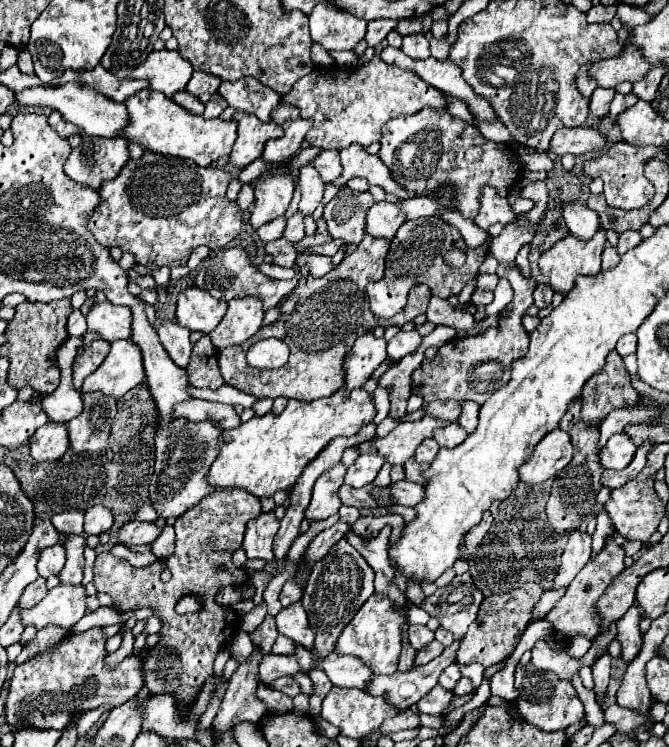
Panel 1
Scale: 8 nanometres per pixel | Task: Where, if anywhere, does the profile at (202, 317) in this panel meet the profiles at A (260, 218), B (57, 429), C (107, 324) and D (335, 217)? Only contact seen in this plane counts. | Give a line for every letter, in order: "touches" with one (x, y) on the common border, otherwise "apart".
A: apart
B: apart
C: apart
D: apart

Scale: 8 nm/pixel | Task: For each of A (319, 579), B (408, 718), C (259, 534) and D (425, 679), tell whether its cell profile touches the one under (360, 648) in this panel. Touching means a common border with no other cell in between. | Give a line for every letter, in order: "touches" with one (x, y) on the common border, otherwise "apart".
A: touches (350, 621)
B: apart
C: apart
D: touches (386, 674)

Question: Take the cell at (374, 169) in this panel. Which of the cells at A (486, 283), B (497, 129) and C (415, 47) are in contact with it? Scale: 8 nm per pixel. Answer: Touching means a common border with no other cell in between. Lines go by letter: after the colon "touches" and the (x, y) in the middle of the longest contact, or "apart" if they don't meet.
A: apart
B: apart
C: apart

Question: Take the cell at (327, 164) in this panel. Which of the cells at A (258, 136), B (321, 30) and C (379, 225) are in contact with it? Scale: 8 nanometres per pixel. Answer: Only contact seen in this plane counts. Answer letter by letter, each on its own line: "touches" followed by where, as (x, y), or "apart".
A: apart
B: apart
C: apart

